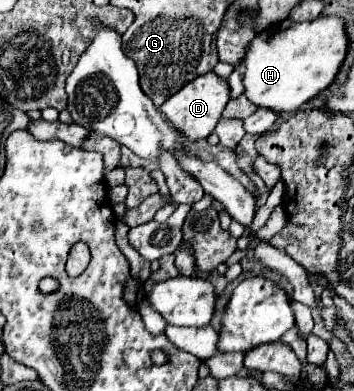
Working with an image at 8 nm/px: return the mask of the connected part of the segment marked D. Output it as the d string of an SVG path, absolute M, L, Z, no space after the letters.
M207 73L199 75L199 79L193 79L171 99L167 99L167 103L161 105L161 113L189 141L201 141L213 133L227 103L229 103L229 85L223 79L219 79L215 73Z

